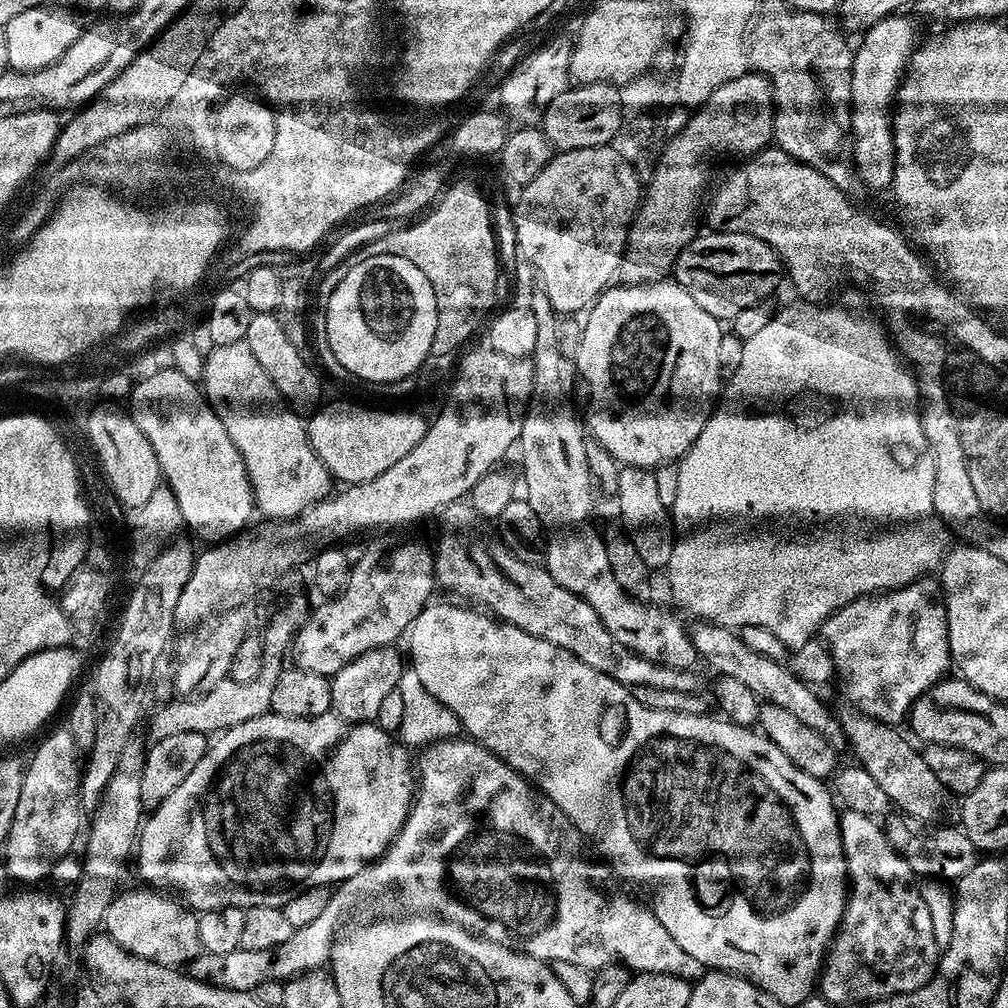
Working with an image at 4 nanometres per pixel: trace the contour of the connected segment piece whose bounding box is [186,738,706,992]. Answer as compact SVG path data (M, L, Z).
M453 738L427 745L419 756L418 787L400 833L380 859L373 860L358 870L358 874L341 880L332 888L330 902L310 926L295 929L290 942L274 946L274 950L240 947L230 954L201 951L188 961L187 975L215 988L252 992L267 980L287 982L306 972L323 969L332 959L332 945L336 943L342 926L349 923L347 920L355 912L370 911L375 900L388 900L392 891L396 891L397 902L409 913L438 915L462 926L467 932L475 932L485 940L493 940L530 958L570 962L589 970L621 964L633 974L670 974L689 982L704 977L704 964L686 954L686 950L670 938L666 926L658 922L651 907L644 905L643 908L626 893L612 888L609 865L588 857L585 837L569 822L566 814L562 814L551 798L533 787L523 774L515 772L496 753L471 738Z

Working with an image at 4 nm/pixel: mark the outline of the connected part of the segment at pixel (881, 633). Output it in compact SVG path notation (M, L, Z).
M921 578L912 584L907 584L901 588L893 588L891 592L882 592L875 596L863 596L846 606L842 606L838 611L832 613L824 619L820 626L819 635L824 636L823 643L826 645L827 655L832 657L832 666L835 679L840 679L840 692L845 696L847 703L855 708L863 716L877 720L882 724L900 726L900 723L909 719L914 702L926 690L930 690L939 680L945 679L953 667L950 646L948 645L948 611L944 608L944 597L938 587L937 581L932 578Z

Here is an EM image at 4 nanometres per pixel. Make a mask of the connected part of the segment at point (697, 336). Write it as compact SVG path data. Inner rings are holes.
M672 278L659 280L653 284L620 282L615 286L609 286L596 297L596 302L591 305L587 316L588 321L584 324L580 345L576 348L576 368L580 371L585 386L588 387L587 431L598 440L620 466L655 469L663 464L679 461L680 457L686 455L690 450L690 446L694 446L694 438L698 438L698 434L702 434L702 426L706 426L722 391L722 377L718 370L718 345L716 345L716 331L722 327L721 321L706 314L706 310L702 310L702 306L698 306L698 302L694 302L694 298L690 298L690 294L686 294L683 286Z

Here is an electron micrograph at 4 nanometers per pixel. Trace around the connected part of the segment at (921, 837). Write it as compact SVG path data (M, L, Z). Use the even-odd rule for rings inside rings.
M894 814L885 821L884 829L896 852L906 858L913 875L955 882L976 865L978 850L961 829L942 825L933 826L913 816Z

